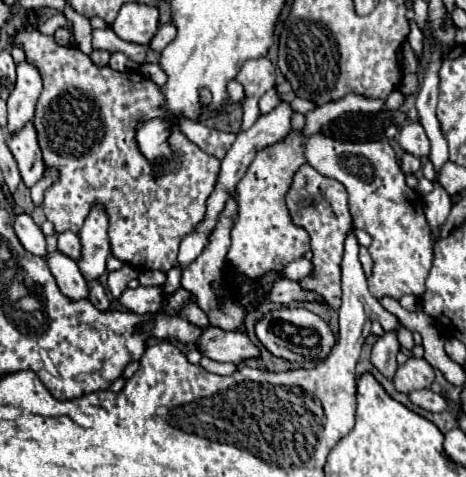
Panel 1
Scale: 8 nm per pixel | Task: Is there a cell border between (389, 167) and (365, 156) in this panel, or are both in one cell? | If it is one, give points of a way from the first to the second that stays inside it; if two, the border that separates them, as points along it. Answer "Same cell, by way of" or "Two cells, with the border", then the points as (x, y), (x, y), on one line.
Same cell, by way of (376, 163)

